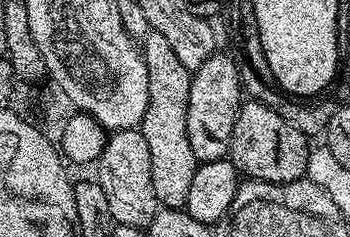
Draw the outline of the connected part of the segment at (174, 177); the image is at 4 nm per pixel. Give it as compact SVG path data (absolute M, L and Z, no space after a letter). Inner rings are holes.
M147 33L141 38L140 48L148 67L148 107L140 128L148 142L148 156L152 158L152 191L156 191L162 209L185 210L192 175L196 175L200 164L194 158L192 143L188 143L188 91L192 73L180 63L164 35Z

